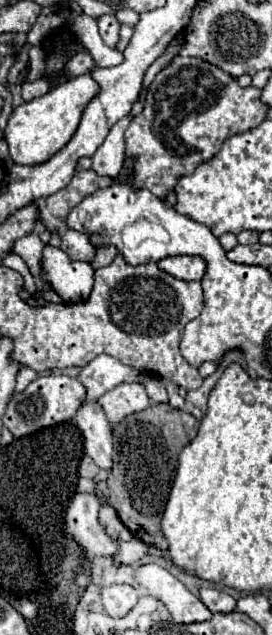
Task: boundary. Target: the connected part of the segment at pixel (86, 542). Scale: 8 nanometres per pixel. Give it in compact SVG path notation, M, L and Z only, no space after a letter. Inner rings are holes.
M100 482L94 492L74 494L64 508L64 532L80 544L84 558L112 558L120 550L120 544L100 526L100 498L108 496L106 482Z

